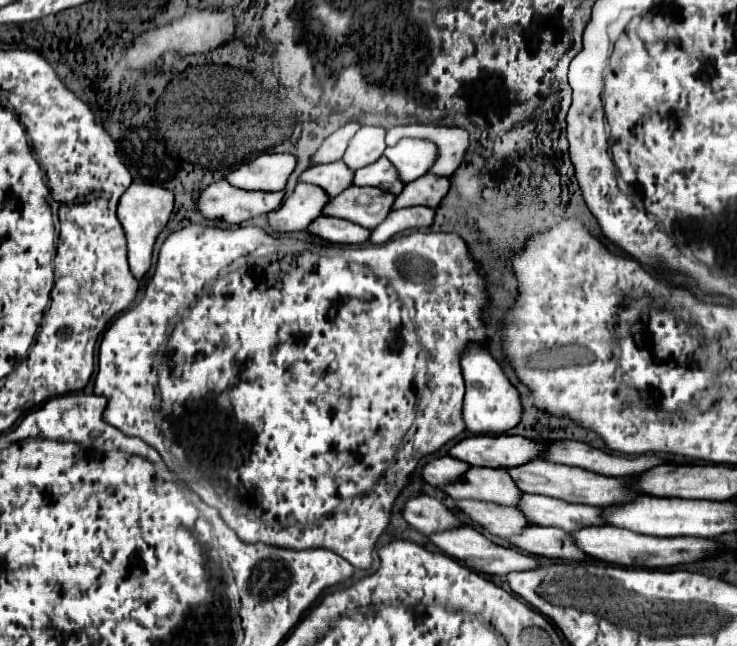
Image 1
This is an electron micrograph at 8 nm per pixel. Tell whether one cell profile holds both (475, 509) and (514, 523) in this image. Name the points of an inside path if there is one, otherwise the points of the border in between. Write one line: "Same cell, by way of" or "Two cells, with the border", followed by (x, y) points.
Same cell, by way of (495, 514)

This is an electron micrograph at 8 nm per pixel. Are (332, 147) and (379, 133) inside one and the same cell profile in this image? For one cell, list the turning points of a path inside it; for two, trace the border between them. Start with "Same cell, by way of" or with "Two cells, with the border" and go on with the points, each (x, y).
Two cells, with the border (342, 160), (343, 154), (345, 153), (345, 150), (347, 149), (347, 146), (349, 145), (351, 138), (355, 136), (355, 134), (362, 128), (362, 125)

